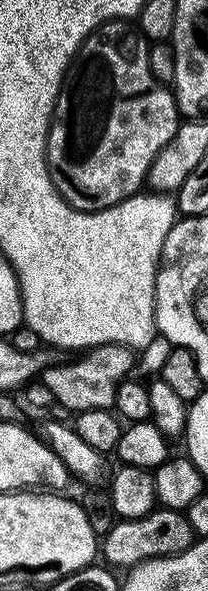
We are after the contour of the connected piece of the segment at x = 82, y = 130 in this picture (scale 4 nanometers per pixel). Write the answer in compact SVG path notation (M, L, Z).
M112 21L99 27L90 35L87 43L78 51L69 74L65 76L65 85L61 88L61 94L57 100L57 110L53 112L53 128L49 131L49 174L55 187L61 192L62 199L72 209L78 209L80 213L99 214L105 209L121 205L132 197L138 196L146 188L151 167L155 159L159 159L159 151L163 151L163 147L167 147L167 143L171 143L171 139L175 139L175 135L181 130L183 118L177 107L177 98L166 86L155 79L151 71L150 48L150 42L141 36L140 28L136 24L129 21Z

